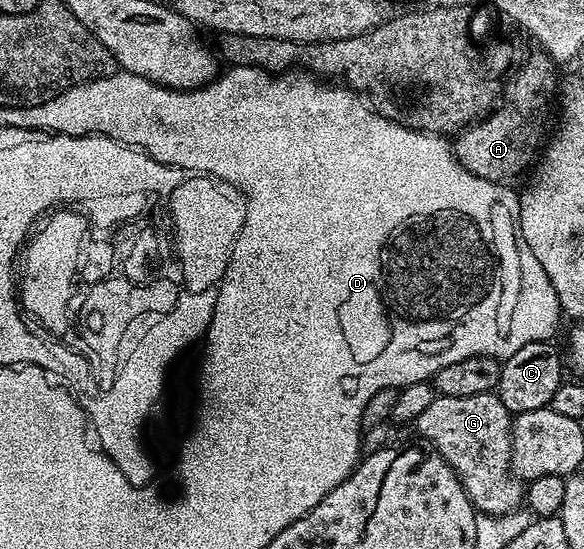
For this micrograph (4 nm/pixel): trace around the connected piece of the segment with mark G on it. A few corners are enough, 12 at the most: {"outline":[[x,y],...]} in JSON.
{"outline":[[498,394],[440,395],[413,424],[476,512],[518,511]]}

